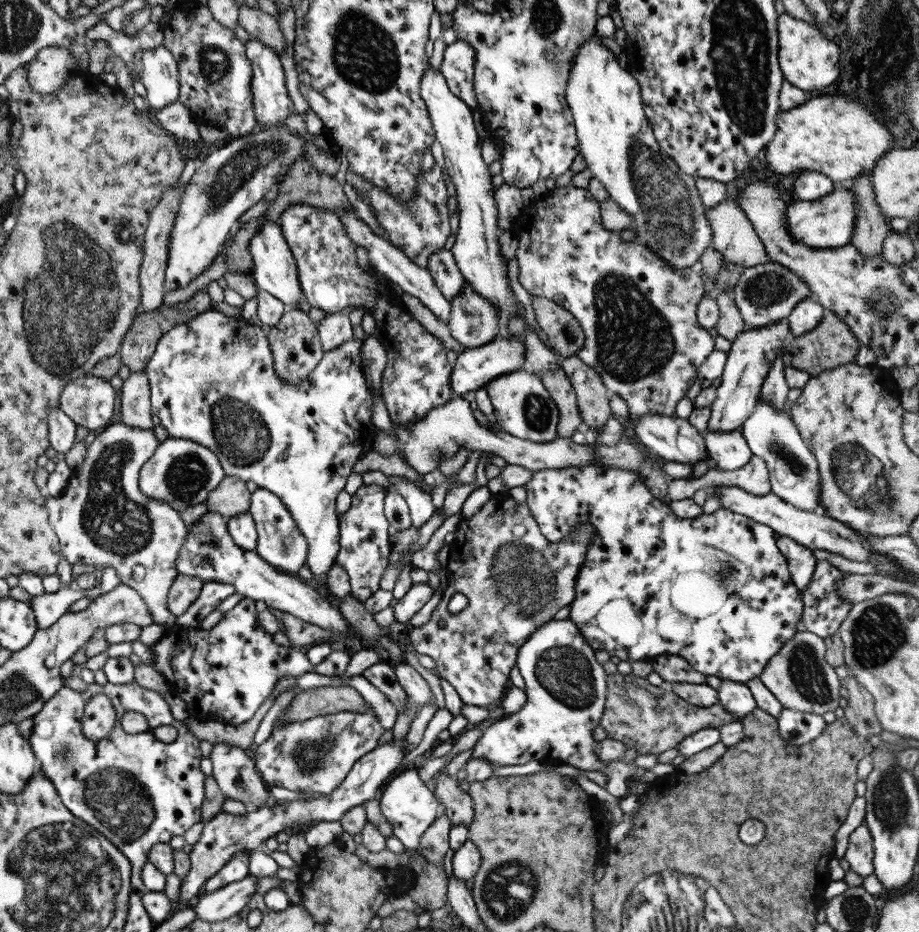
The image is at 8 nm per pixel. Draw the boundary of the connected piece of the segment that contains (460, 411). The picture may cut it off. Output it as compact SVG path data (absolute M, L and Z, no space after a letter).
M454 396L442 406L432 408L424 417L414 419L406 425L392 422L394 435L384 431L378 432L378 441L374 442L373 450L381 459L385 456L392 456L392 454L402 456L421 475L434 472L438 468L438 464L442 462L443 456L452 458L454 454L458 454L458 450L462 446L472 450L472 452L475 450L483 453L493 452L494 455L497 454L504 458L507 463L522 466L532 471L598 464L596 454L594 454L594 446L577 444L571 438L559 438L552 440L552 442L536 444L530 440L516 438L506 431L488 429L476 421L472 412L468 400L463 396Z

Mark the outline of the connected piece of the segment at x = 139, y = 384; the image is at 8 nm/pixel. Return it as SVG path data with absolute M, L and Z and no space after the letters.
M146 370L131 372L118 393L121 423L132 428L154 429L150 395L150 380Z

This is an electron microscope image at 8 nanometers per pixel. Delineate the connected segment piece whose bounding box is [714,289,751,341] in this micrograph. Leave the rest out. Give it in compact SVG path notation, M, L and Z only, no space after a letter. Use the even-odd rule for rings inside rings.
M728 289L714 293L714 298L720 310L719 322L715 328L722 338L733 341L740 333L751 329L743 322L733 297L728 295Z

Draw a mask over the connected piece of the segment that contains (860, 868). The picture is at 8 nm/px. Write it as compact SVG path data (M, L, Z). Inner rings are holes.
M863 822L850 834L848 847L843 856L850 865L850 870L863 878L874 874L873 858L875 852L872 838L870 829Z

